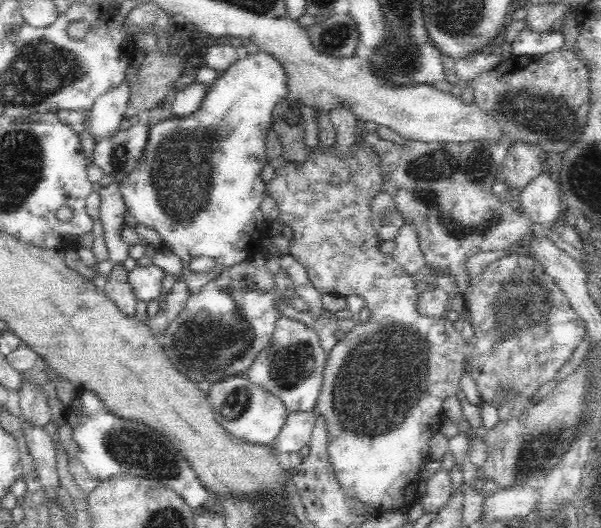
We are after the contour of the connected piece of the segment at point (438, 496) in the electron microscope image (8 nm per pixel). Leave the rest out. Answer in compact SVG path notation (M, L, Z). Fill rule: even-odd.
M443 461L441 467L421 485L419 497L423 508L430 512L439 512L445 507L454 495L454 482L446 471Z

